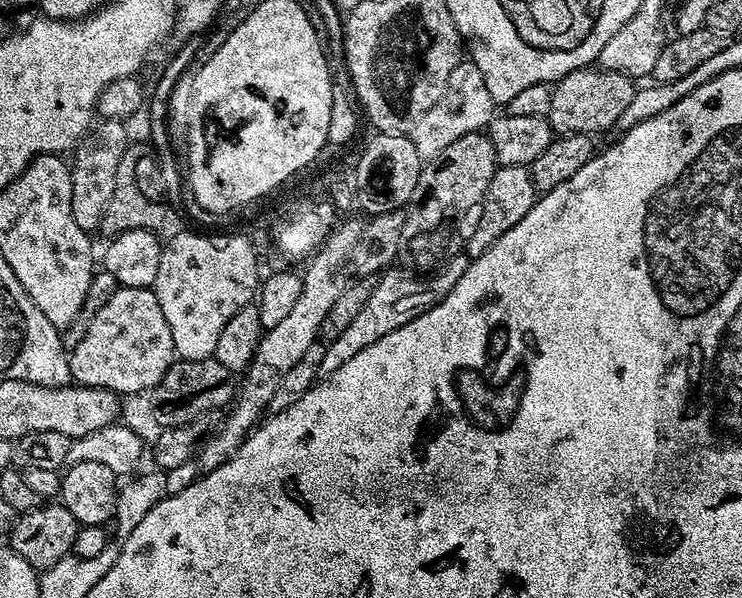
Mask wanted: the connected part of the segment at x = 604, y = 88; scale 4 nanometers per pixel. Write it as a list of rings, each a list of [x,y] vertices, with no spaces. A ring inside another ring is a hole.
[[[599,66],[580,68],[557,80],[552,88],[548,125],[553,133],[561,136],[575,132],[597,134],[603,128],[615,129],[618,118],[622,118],[626,106],[630,106],[630,98],[634,98],[636,90],[633,77],[623,76],[621,72],[605,72]]]

